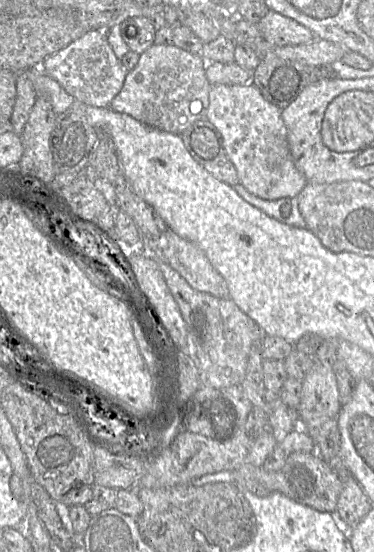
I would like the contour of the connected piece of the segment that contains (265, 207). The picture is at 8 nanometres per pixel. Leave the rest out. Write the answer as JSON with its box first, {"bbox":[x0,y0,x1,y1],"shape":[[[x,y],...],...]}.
{"bbox":[233,183,307,229],"shape":[[[240,183],[233,186],[233,188],[243,200],[269,217],[289,226],[307,229],[307,224],[299,210],[298,196],[268,201],[248,192]]]}

